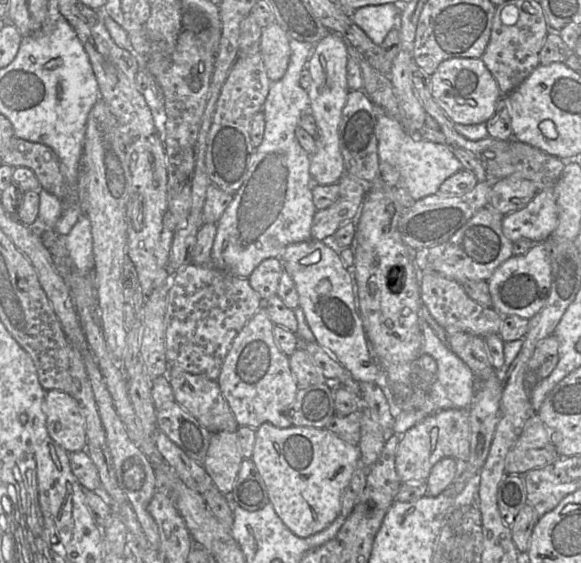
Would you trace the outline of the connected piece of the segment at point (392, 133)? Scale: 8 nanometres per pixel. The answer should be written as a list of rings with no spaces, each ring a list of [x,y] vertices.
[[[374,105],[374,112],[377,117],[379,161],[388,163],[398,170],[400,185],[397,188],[402,188],[415,201],[437,193],[447,178],[463,169],[450,145],[427,141],[417,135],[408,134],[400,121],[393,119],[377,105]]]

